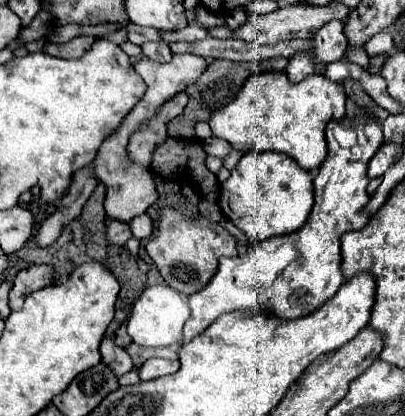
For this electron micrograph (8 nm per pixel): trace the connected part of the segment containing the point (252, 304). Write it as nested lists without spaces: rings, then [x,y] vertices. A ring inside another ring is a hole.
[[[365,116],[361,120],[351,120],[351,118],[345,120],[357,122],[357,144],[353,148],[341,148],[333,138],[335,124],[329,122],[327,126],[329,154],[315,174],[313,180],[315,206],[305,226],[293,234],[273,238],[281,240],[281,246],[273,252],[263,250],[259,246],[253,248],[249,254],[237,258],[219,258],[219,270],[209,280],[209,284],[203,290],[189,296],[191,318],[185,322],[183,344],[201,334],[211,322],[215,322],[221,314],[227,312],[261,310],[281,320],[295,320],[313,314],[325,302],[329,302],[333,294],[337,294],[337,290],[343,284],[341,250],[339,250],[341,236],[349,230],[361,230],[369,222],[369,218],[361,214],[361,210],[369,202],[367,164],[383,144],[383,132],[381,126],[375,122],[375,118]],[[259,296],[267,296],[265,300],[269,302],[265,308],[259,308],[261,304]]]

